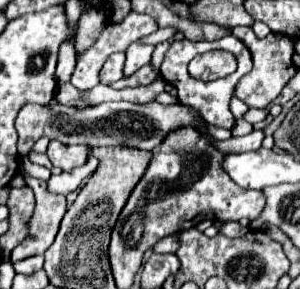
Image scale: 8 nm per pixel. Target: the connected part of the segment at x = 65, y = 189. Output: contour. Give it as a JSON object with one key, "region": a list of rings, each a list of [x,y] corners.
{"region":[[[89,146],[87,164],[81,166],[81,168],[73,169],[66,175],[64,172],[58,175],[51,175],[49,179],[49,190],[51,190],[53,194],[63,194],[63,196],[67,196],[67,194],[73,192],[75,188],[79,188],[79,184],[81,184],[87,176],[91,176],[91,174],[97,170],[97,166],[99,166],[99,160],[91,154],[91,146]]]}

